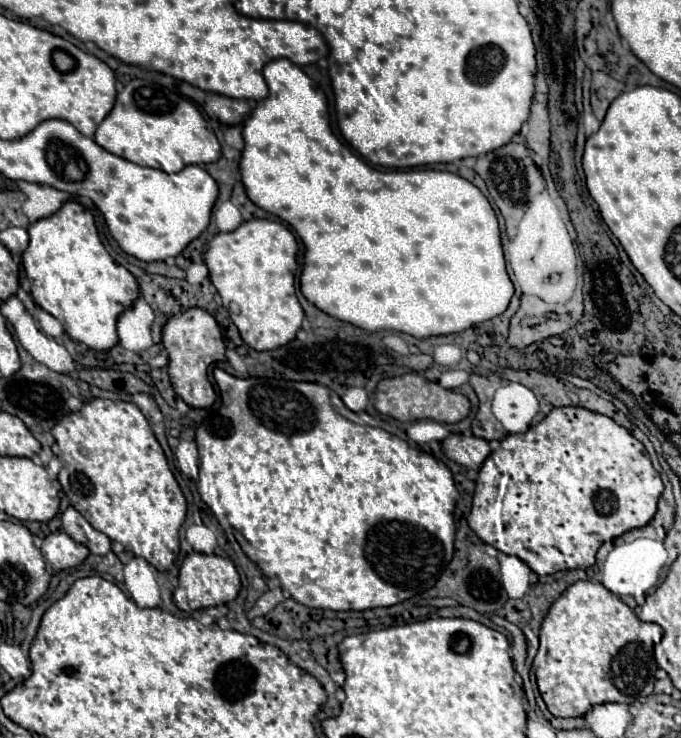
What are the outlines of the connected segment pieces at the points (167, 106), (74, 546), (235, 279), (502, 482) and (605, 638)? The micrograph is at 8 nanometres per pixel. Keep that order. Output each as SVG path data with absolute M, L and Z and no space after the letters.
M133 79L117 95L113 111L95 131L95 141L113 155L131 163L177 173L185 165L213 163L221 157L221 145L199 109L183 95L145 79Z
M57 531L57 533L51 533L45 537L41 553L55 571L63 571L63 569L81 565L85 561L85 557L89 555L89 549L85 545L73 541L71 537L67 537L67 533Z
M251 219L243 221L231 233L217 233L209 241L209 249L205 251L205 265L209 267L209 279L215 285L219 297L223 299L223 307L229 309L229 303L239 305L239 313L231 313L233 323L237 325L241 339L253 347L255 351L271 351L285 343L289 343L303 321L303 309L295 297L295 271L297 271L297 241L293 233L277 221L267 219Z
M555 407L549 411L549 415L541 423L529 427L525 433L507 435L499 443L499 449L495 449L483 461L483 465L479 469L479 477L477 477L475 495L473 495L473 507L471 507L467 521L469 521L469 527L479 535L481 541L493 545L495 549L499 549L507 555L515 555L515 557L523 559L537 575L551 575L551 573L565 571L565 569L593 567L595 565L595 553L605 541L613 541L631 529L645 527L655 517L661 493L663 493L663 481L661 481L661 475L657 473L657 469L653 467L649 453L645 453L643 443L639 439L635 439L625 427L621 427L619 423L615 423L615 419L611 419L607 415L589 411L585 407Z
M575 581L573 585L569 585L561 597L551 605L547 617L543 619L541 625L541 633L539 633L539 651L535 657L535 675L537 675L537 685L541 691L541 697L547 705L547 709L555 715L555 717L581 717L587 709L591 709L597 703L633 703L639 701L643 697L647 697L655 685L655 671L657 671L657 663L653 657L653 645L655 639L661 639L663 629L657 623L645 623L641 619L637 619L637 615L631 611L631 607L627 607L617 595L613 595L611 591L607 591L599 581Z

